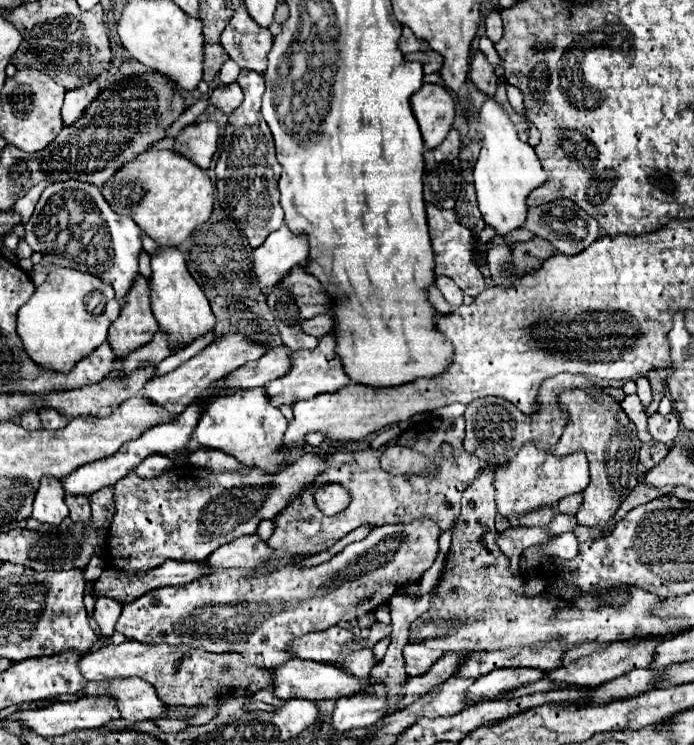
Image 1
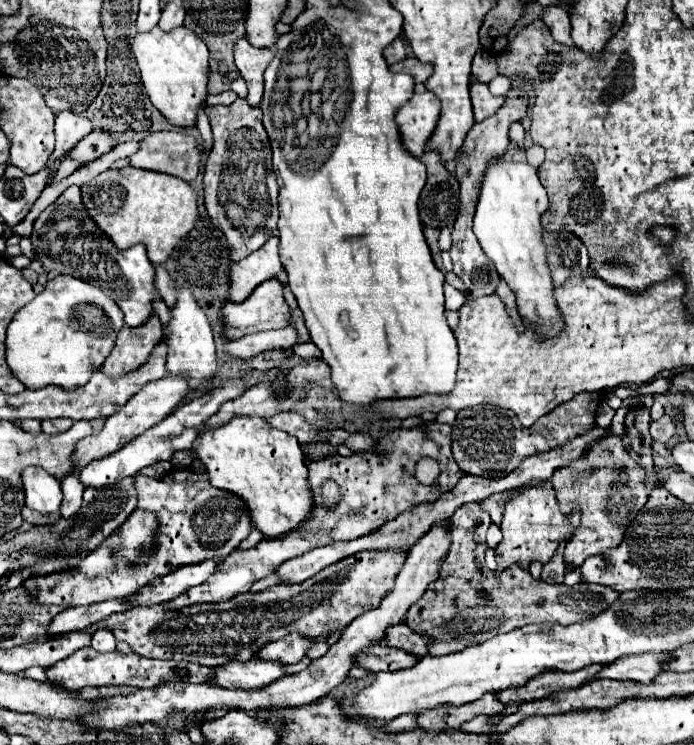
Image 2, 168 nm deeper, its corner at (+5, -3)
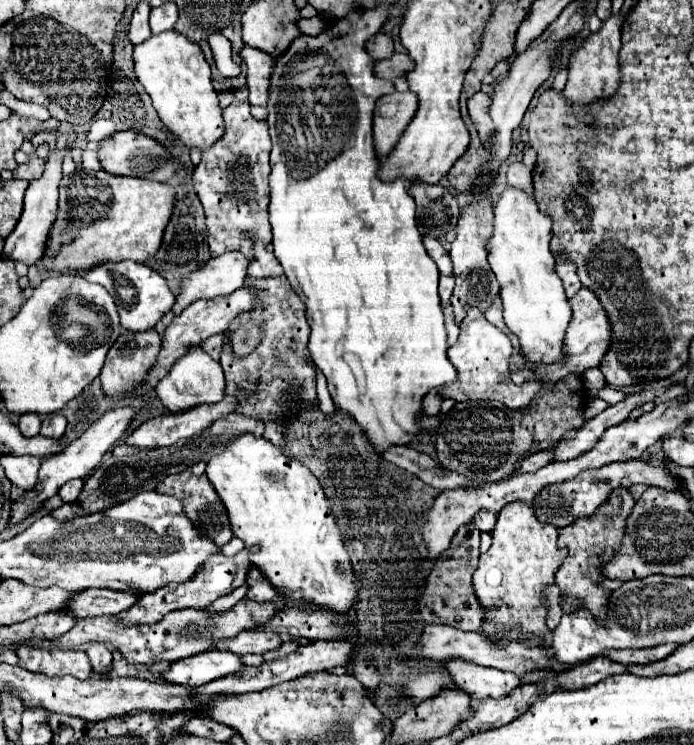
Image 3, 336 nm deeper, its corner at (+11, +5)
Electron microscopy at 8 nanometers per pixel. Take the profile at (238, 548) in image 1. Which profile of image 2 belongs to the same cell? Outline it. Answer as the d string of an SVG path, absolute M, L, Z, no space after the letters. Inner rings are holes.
M205 560L203 564L187 564L187 568L177 568L175 572L161 576L159 580L151 580L147 588L141 588L139 592L135 592L135 596L127 596L127 598L131 600L131 606L163 604L183 594L191 586L207 580L215 572L219 562L221 560Z

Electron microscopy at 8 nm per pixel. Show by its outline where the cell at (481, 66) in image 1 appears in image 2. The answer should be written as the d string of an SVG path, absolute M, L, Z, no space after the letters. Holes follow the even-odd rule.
M475 76L471 82L471 102L473 102L473 114L475 114L475 122L481 122L485 118L489 118L491 114L495 114L501 104L503 98L495 98L489 88L485 84L481 84Z

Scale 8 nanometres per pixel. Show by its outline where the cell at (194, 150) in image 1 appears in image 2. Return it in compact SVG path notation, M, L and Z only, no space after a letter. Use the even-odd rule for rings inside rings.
M153 132L145 136L139 150L129 156L129 166L163 172L191 182L199 172L199 158L199 144L185 132Z

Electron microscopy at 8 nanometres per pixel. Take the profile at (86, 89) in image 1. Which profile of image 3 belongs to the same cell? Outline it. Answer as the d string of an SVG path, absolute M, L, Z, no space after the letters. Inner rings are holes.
M59 122L59 128L57 128L57 138L65 138L65 146L63 148L51 148L49 150L49 156L47 156L47 162L45 162L45 170L41 174L41 178L37 180L31 180L27 192L25 192L25 206L23 206L23 214L15 226L15 230L5 238L5 256L13 258L13 260L21 260L25 262L27 266L31 264L37 264L41 258L43 258L43 252L45 252L45 244L47 244L47 238L49 238L49 230L55 222L55 216L57 216L57 196L59 196L59 182L61 182L61 160L63 156L71 150L73 142L77 140L77 132L73 130L73 124L69 122Z

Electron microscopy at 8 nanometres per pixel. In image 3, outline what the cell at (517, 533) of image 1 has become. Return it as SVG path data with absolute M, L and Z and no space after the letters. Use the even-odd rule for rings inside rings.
M479 512L475 518L473 518L473 522L477 524L477 528L481 530L481 532L491 533L495 528L497 521L497 516L495 514L489 514L489 512Z

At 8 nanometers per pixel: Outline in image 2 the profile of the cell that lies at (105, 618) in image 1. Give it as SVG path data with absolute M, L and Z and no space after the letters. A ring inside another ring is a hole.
M103 628L99 632L95 632L91 638L91 648L97 652L115 652L115 646L117 646L115 636Z

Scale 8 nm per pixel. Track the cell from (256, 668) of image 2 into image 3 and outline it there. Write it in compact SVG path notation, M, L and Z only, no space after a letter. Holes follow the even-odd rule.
M209 650L197 656L189 656L189 660L173 662L173 668L165 674L165 680L169 680L171 684L183 684L183 686L197 688L217 678L223 678L227 674L235 674L243 666L245 666L243 660L235 656L233 652Z

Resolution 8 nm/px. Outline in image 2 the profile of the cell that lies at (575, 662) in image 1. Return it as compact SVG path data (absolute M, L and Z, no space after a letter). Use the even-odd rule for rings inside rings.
M593 664L591 668L581 668L577 672L547 672L543 676L533 678L527 686L497 692L497 696L499 702L503 704L521 704L521 702L539 700L555 690L575 690L583 686L601 668L603 668L601 664Z

